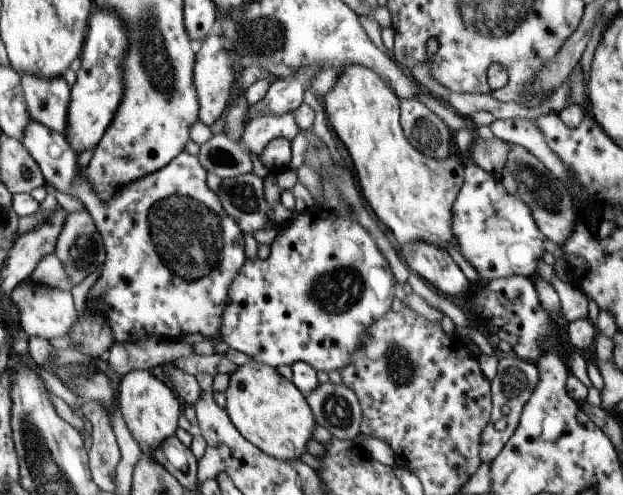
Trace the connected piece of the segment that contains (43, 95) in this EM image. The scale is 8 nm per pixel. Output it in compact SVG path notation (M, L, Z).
M30 73L17 75L29 118L63 136L70 89L62 76L43 79Z

